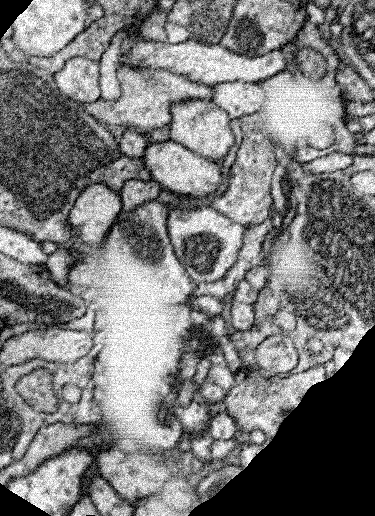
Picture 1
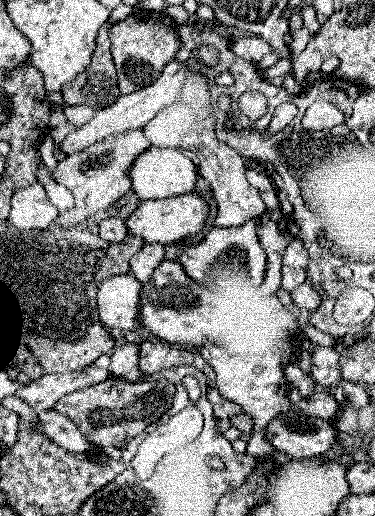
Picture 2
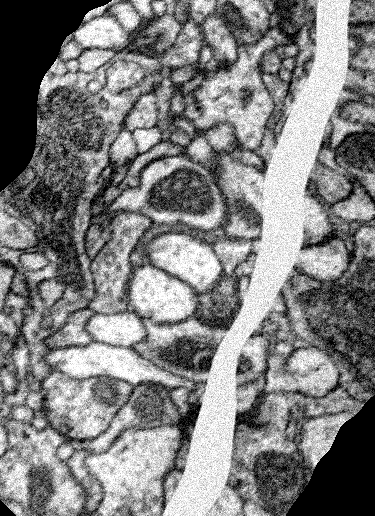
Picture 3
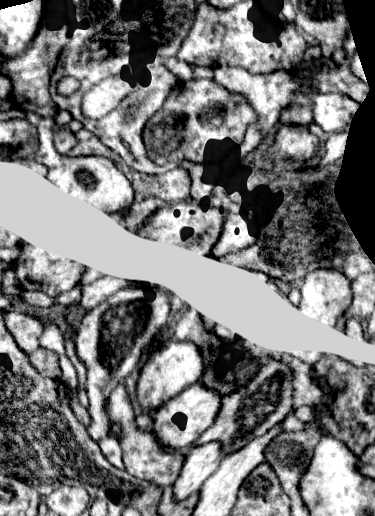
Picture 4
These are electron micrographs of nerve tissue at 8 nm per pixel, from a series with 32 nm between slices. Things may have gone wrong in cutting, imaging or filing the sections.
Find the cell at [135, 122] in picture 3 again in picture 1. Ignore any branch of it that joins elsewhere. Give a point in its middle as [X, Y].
[243, 316]

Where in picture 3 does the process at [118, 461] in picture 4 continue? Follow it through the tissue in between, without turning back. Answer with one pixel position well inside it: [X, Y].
[94, 243]

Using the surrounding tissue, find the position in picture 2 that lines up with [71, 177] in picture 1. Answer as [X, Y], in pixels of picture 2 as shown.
[82, 291]

